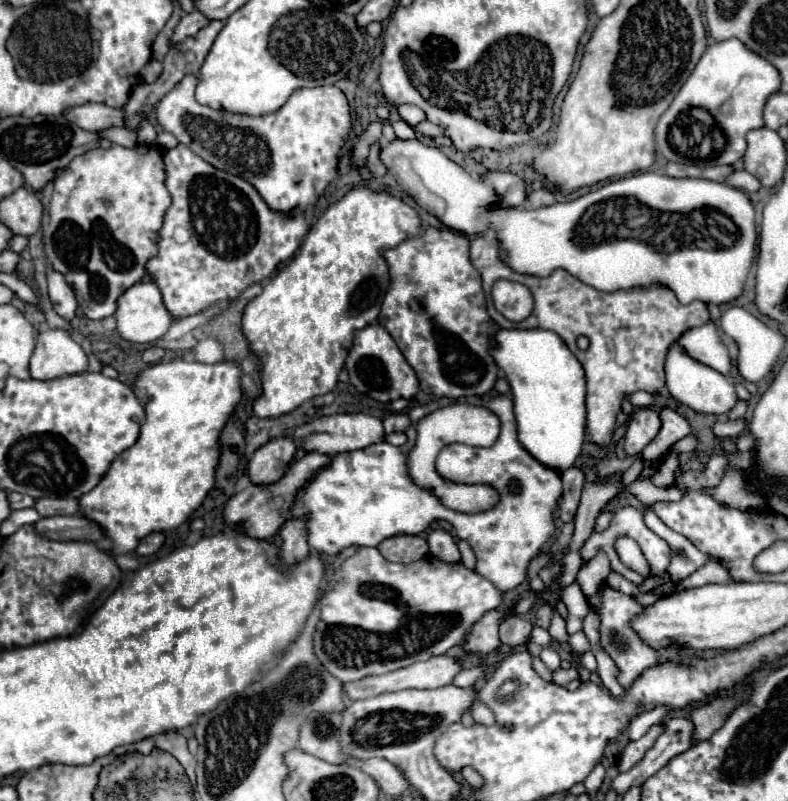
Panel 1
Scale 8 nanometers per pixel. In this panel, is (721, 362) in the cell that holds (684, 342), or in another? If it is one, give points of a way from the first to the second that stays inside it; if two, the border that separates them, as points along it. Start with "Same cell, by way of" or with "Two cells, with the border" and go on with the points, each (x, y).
Same cell, by way of (705, 346)

